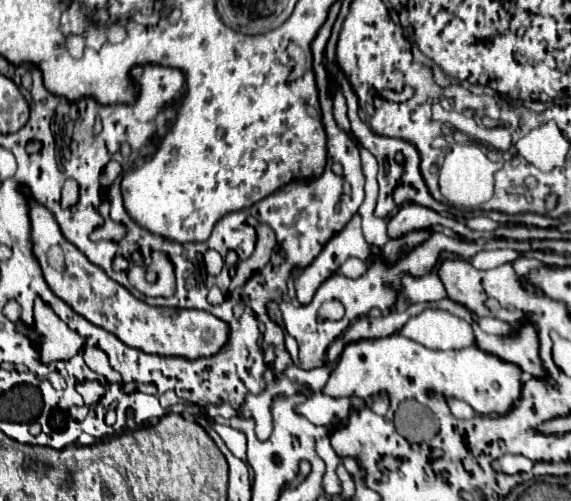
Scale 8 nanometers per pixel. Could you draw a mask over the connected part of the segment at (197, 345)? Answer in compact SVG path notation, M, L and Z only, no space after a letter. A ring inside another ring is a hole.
M22 185L22 195L28 203L28 215L32 225L32 253L40 263L42 275L48 287L66 301L78 315L90 323L114 333L122 343L144 351L148 355L160 357L184 357L196 361L200 357L212 357L228 343L230 325L216 315L200 309L172 309L172 307L150 307L148 303L136 299L126 287L112 281L100 267L92 265L84 253L80 253L72 243L64 243L64 235L54 219L54 215L40 205L30 191ZM52 245L60 245L64 251L64 269L56 271L48 265L46 253Z

